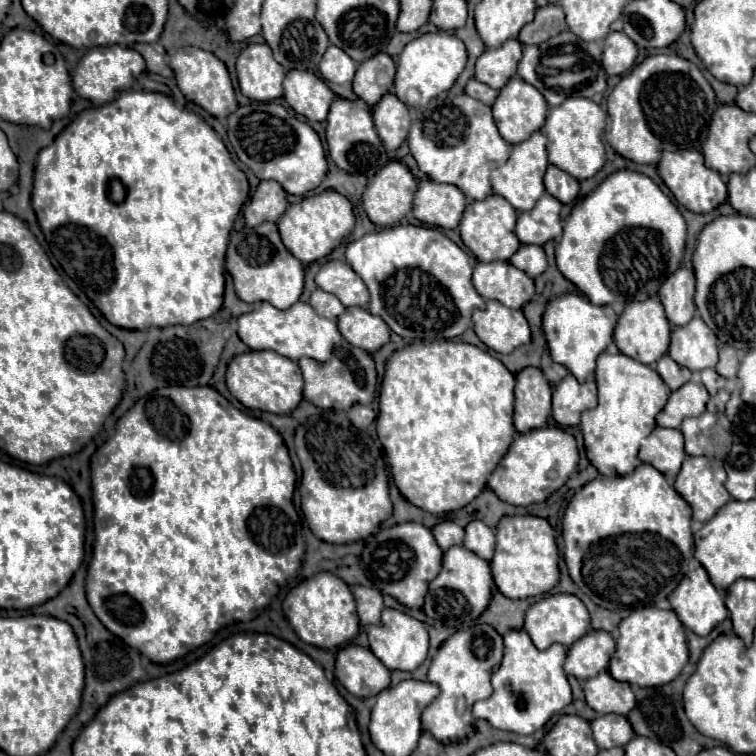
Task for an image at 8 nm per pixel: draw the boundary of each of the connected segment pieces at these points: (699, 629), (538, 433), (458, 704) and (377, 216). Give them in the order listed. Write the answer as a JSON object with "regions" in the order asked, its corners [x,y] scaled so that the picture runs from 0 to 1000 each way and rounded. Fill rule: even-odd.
{"regions":[[[[931,750],[910,755],[884,795],[905,829],[915,832],[921,840],[937,840],[963,816],[958,790],[937,766]]],[[[714,565],[704,567],[696,575],[685,573],[677,583],[677,591],[659,612],[656,623],[646,634],[646,644],[669,665],[677,668],[701,668],[725,660],[735,647],[741,647],[751,631],[762,623],[767,610],[765,589],[757,573],[743,565]]],[[[627,827],[608,832],[593,843],[566,885],[566,901],[579,903],[582,919],[558,940],[558,962],[569,967],[579,980],[616,978],[624,970],[624,933],[648,922],[648,893],[664,874],[664,843],[648,827]]],[[[516,213],[484,245],[479,274],[500,300],[526,298],[542,279],[550,237],[532,213]]]]}

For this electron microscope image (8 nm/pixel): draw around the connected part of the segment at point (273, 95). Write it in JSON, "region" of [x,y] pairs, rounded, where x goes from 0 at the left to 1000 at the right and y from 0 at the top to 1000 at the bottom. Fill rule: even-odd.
{"region":[[[328,60],[315,81],[312,81],[312,99],[320,126],[336,134],[360,134],[373,128],[373,107],[376,107],[376,89],[365,83],[360,65],[347,60]]]}

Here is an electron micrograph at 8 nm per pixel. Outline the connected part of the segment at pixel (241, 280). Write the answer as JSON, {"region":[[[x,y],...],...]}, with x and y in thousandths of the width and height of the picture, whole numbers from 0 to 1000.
{"region":[[[347,295],[341,300],[310,306],[299,332],[299,356],[310,369],[312,390],[323,401],[354,398],[365,409],[381,409],[399,390],[402,351],[376,327],[365,295]]]}

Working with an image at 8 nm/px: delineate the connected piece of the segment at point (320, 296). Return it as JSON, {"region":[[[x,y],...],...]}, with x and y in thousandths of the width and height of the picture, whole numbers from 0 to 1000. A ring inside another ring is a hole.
{"region":[[[418,382],[418,385],[410,390],[410,403],[413,403],[413,409],[415,409],[421,417],[426,417],[426,419],[431,419],[431,422],[444,422],[444,419],[450,419],[450,417],[458,411],[458,406],[450,401],[450,396],[447,396],[444,390],[431,388],[431,385],[426,385],[426,382]]]}

